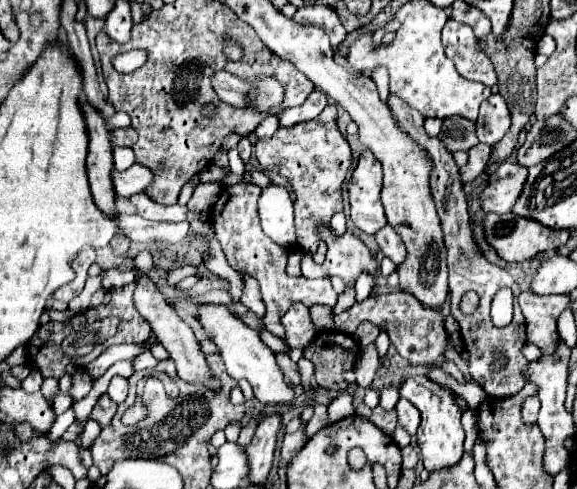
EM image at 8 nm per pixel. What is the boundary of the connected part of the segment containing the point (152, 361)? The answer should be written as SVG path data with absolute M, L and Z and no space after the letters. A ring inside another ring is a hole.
M149 350L133 358L133 368L135 370L151 370L151 368L155 368L155 364L157 364L157 358Z

